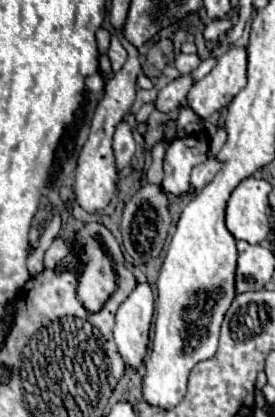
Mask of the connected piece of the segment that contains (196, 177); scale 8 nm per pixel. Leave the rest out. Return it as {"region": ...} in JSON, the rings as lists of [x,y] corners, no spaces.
{"region":[[[209,157],[205,163],[197,165],[191,173],[191,189],[195,189],[195,193],[201,191],[217,175],[219,167],[221,167],[221,163],[217,157]]]}

